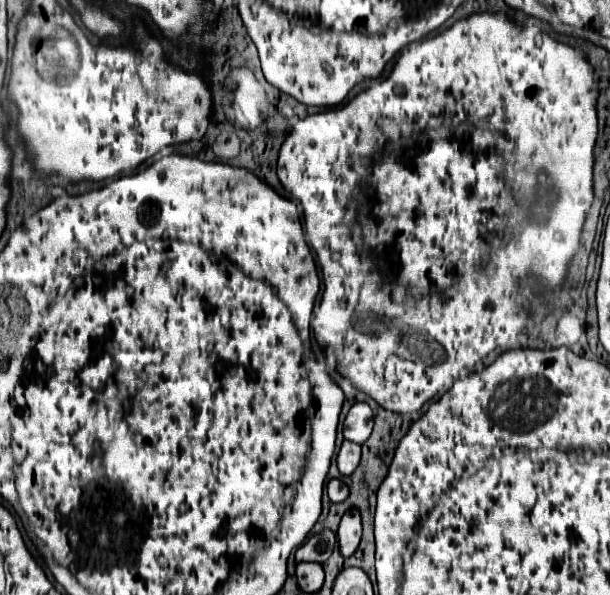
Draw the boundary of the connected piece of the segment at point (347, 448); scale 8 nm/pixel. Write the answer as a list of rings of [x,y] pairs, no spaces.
[[[344,441],[342,447],[340,447],[340,453],[338,453],[338,469],[342,475],[352,475],[354,469],[358,467],[360,463],[360,457],[362,457],[362,449],[358,443],[352,443],[352,441]]]

